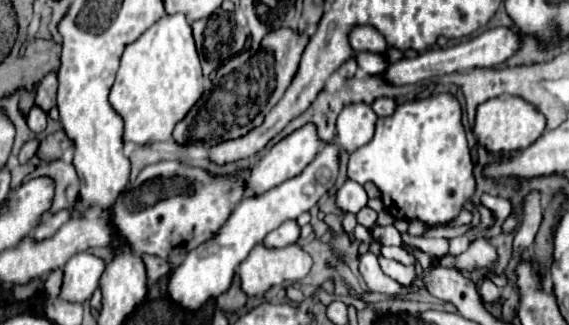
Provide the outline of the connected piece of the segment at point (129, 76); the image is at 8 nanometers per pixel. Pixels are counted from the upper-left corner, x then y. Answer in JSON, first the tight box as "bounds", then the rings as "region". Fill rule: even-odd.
{"bounds":[109,16,203,146],"region":[[[163,16],[139,40],[125,48],[117,80],[111,88],[109,102],[123,118],[123,140],[147,146],[165,142],[179,120],[195,106],[203,94],[203,74],[193,42],[193,32],[185,16]]]}

